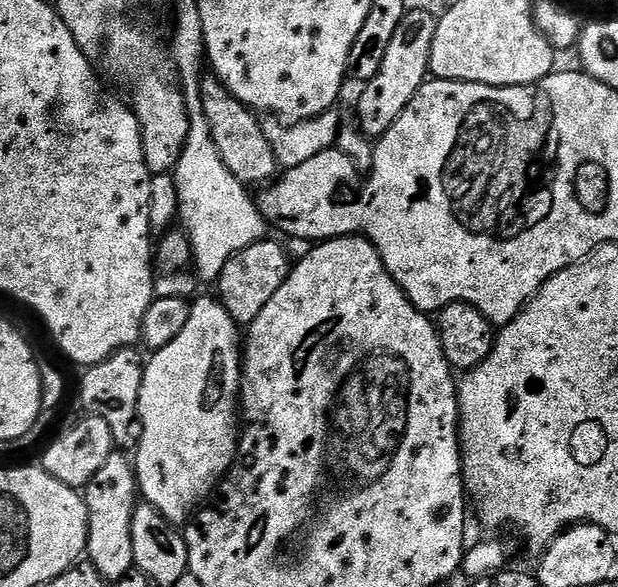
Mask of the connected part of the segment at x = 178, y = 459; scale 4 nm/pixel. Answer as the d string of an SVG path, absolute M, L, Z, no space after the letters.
M195 298L189 304L186 324L184 329L180 330L180 335L170 344L155 350L150 355L152 356L151 359L149 356L146 363L144 381L140 385L140 405L138 406L138 416L142 419L142 436L137 452L132 459L138 477L138 490L141 498L153 505L169 523L175 525L185 524L195 514L196 508L205 504L215 494L216 488L226 478L228 472L233 468L235 459L238 458L238 444L240 442L240 384L242 382L242 360L244 358L243 352L240 350L240 327L230 316L226 306L217 298L197 299Z

